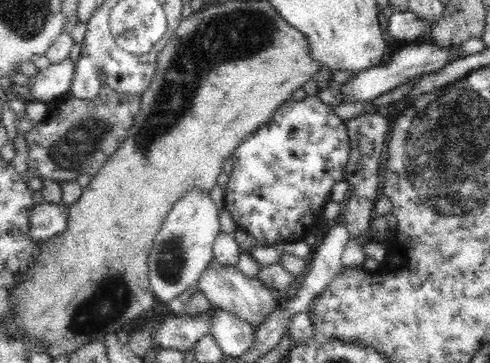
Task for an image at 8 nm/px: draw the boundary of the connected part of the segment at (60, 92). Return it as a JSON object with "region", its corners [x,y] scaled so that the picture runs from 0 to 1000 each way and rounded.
{"region":[[[137,157],[122,174],[100,179],[98,187],[78,193],[71,212],[63,212],[65,226],[55,234],[57,262],[65,262],[67,278],[102,284],[110,273],[129,270],[141,256],[141,242],[149,231],[153,209],[153,165]]]}

